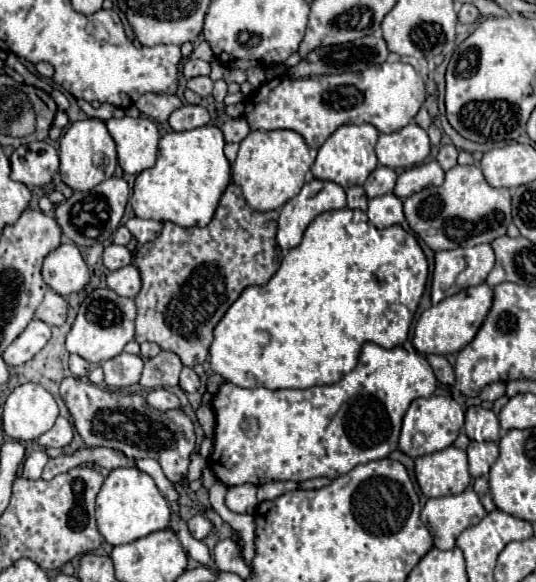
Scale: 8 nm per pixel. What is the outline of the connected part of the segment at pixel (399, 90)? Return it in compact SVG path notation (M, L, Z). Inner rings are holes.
M403 61L367 67L359 73L339 73L321 77L275 77L255 89L245 99L245 119L251 131L291 129L297 131L309 147L319 149L341 125L371 123L381 133L393 133L411 123L425 101L425 83L421 73Z

